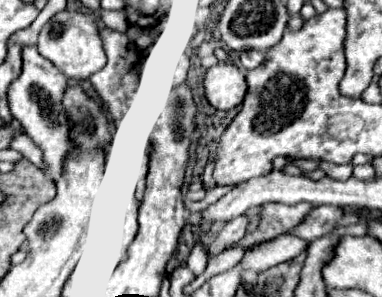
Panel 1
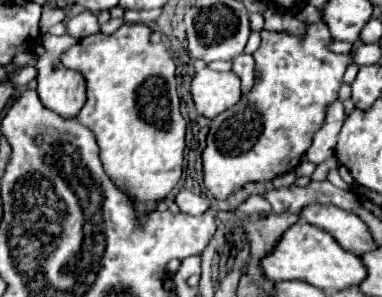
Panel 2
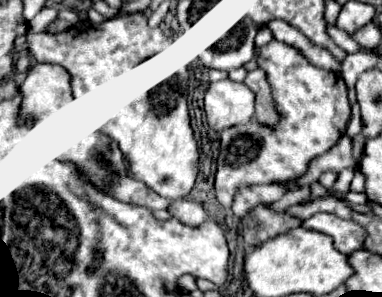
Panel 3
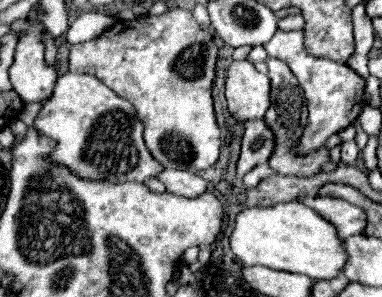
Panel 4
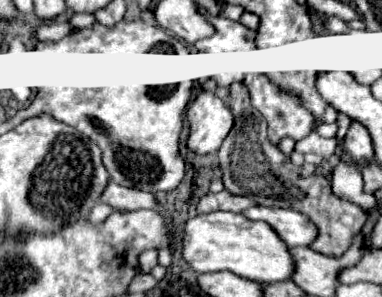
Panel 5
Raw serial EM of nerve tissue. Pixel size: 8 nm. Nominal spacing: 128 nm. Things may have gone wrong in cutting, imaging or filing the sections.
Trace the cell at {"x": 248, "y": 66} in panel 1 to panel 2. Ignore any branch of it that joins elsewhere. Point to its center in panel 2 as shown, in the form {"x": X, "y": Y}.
{"x": 243, "y": 66}

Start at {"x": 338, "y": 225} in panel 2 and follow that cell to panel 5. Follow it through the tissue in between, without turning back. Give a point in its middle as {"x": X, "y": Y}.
{"x": 296, "y": 230}

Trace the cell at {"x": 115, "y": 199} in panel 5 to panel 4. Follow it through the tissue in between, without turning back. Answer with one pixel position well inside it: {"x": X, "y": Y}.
{"x": 187, "y": 184}

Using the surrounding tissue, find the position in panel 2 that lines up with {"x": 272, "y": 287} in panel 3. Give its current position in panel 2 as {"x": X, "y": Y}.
{"x": 258, "y": 267}

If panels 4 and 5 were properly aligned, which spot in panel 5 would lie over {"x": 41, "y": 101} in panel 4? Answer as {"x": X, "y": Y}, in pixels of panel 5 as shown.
{"x": 0, "y": 131}

